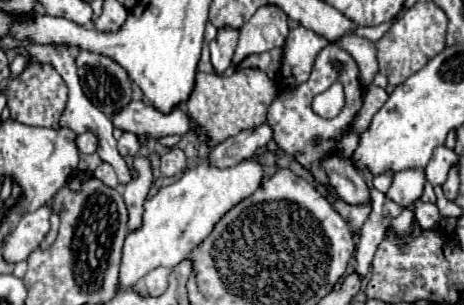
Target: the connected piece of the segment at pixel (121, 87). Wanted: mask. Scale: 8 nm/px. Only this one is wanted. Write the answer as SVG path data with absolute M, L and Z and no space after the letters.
M80 51L76 65L84 95L108 117L122 111L132 101L132 81L114 59Z

